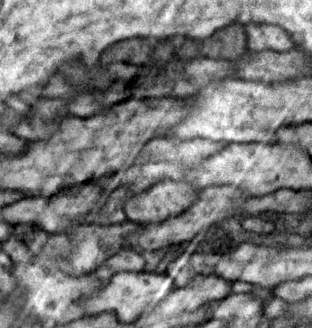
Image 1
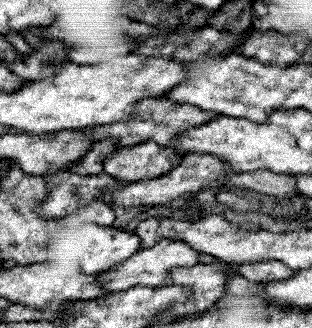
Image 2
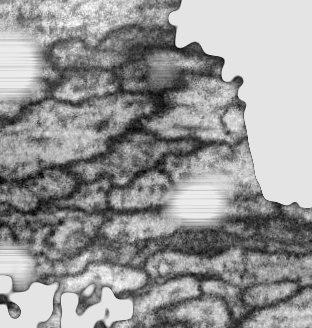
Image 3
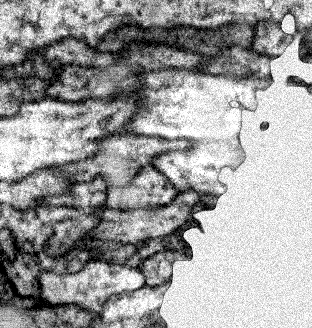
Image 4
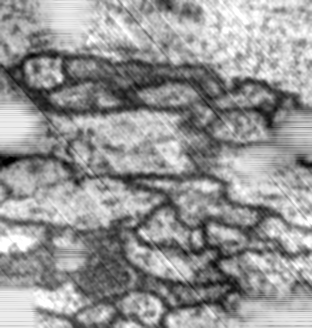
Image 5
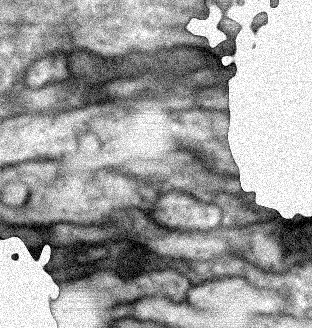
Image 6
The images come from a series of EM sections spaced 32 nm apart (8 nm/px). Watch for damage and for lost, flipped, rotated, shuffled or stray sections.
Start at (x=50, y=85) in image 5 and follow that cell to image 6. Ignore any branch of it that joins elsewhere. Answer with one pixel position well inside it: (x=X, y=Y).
(x=53, y=68)

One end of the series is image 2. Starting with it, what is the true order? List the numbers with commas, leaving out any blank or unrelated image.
2, 1, 6, 3, 4, 5

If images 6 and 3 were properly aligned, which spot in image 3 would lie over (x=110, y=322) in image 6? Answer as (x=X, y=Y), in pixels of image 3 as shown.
(x=227, y=298)

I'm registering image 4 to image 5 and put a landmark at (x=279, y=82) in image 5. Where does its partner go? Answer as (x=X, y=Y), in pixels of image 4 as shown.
(x=40, y=35)

